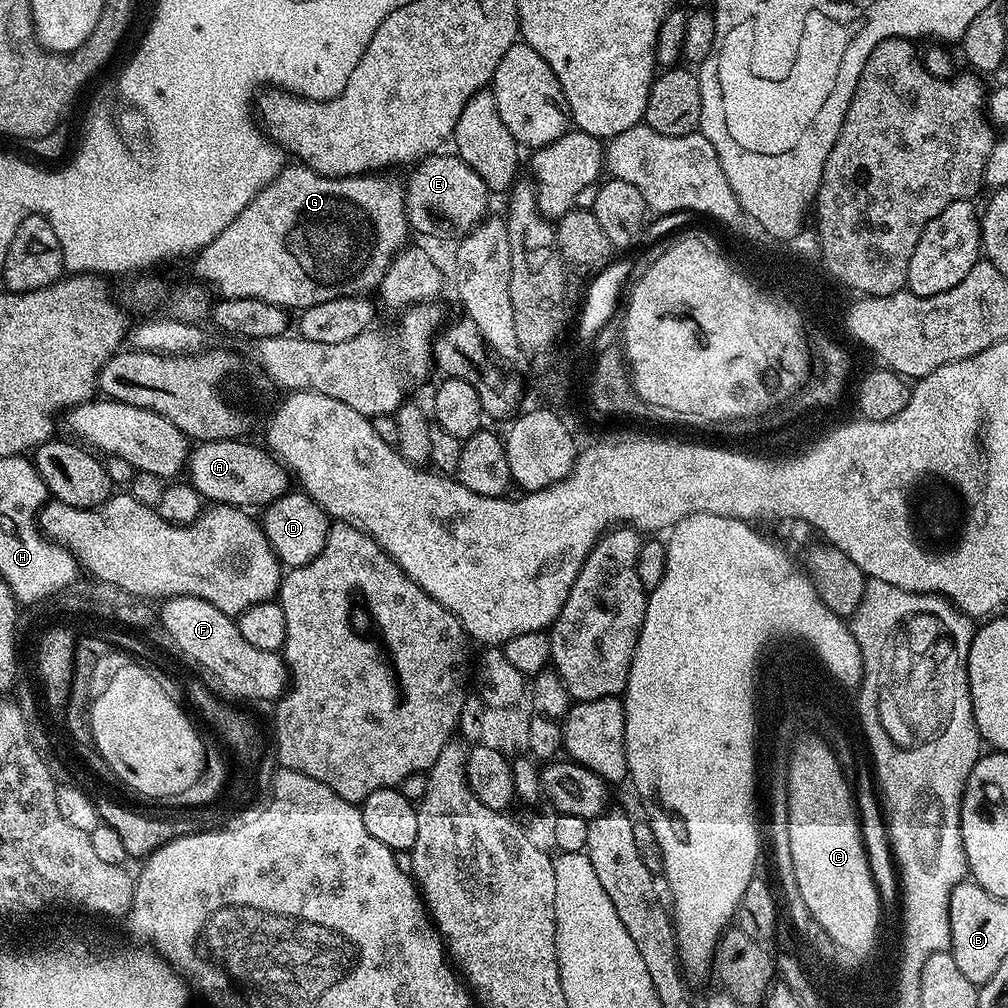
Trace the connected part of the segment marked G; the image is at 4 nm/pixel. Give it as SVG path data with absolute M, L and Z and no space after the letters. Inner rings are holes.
M296 162L293 163L293 168L291 166L285 166L284 169L278 174L278 178L274 178L274 182L270 182L262 191L259 192L254 199L246 206L246 210L242 210L242 214L238 214L238 218L234 218L234 222L230 222L230 226L226 226L226 230L222 230L222 234L218 234L218 238L214 238L210 241L205 248L201 248L199 252L195 253L194 260L196 260L196 265L193 266L192 272L197 281L203 282L205 285L214 287L220 291L219 295L224 298L258 298L262 302L270 302L274 306L285 310L303 310L309 308L310 306L318 306L318 302L326 302L327 300L333 300L334 298L346 298L347 296L362 296L371 293L371 288L376 288L379 286L383 280L389 275L392 261L397 252L401 251L405 247L406 241L404 239L410 236L410 225L408 222L408 217L404 214L404 184L401 181L396 181L394 177L388 176L392 174L365 174L363 176L323 176L318 174L312 168L306 168L303 164Z

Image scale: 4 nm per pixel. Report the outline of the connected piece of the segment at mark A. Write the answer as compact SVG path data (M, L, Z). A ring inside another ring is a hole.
M205 440L188 453L186 480L205 501L235 504L245 510L259 509L276 501L290 488L290 473L271 452L235 440ZM289 480L289 484L288 484Z

